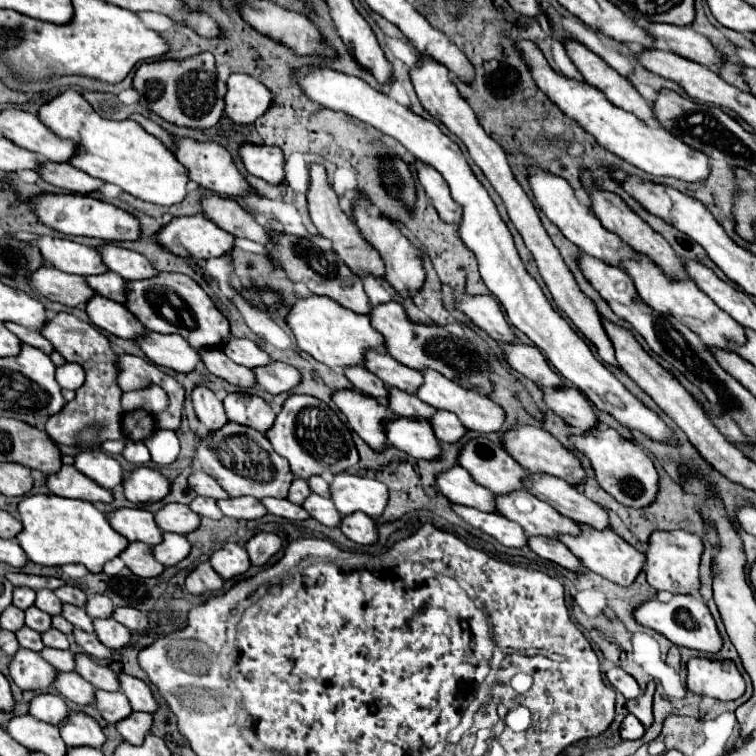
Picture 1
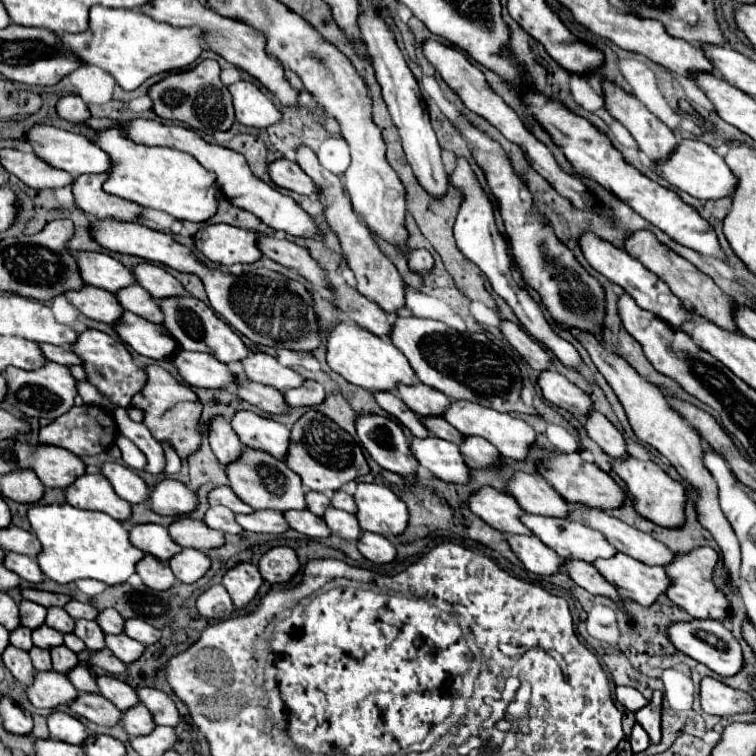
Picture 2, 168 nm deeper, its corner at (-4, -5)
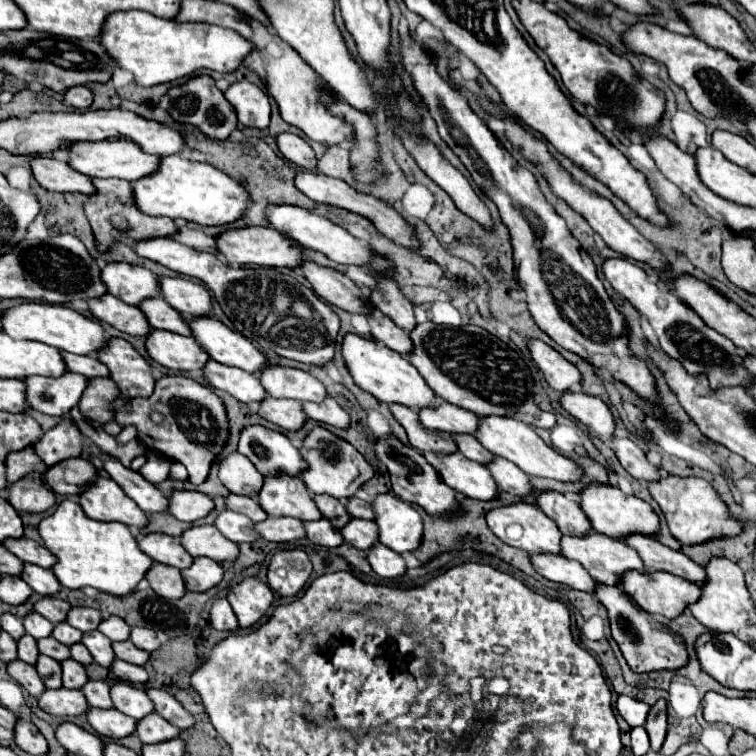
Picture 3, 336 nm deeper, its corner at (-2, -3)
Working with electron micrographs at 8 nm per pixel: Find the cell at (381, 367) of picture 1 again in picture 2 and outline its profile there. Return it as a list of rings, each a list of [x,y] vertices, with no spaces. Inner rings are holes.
[[[415,384],[415,386],[399,386],[397,388],[399,398],[419,416],[429,418],[429,416],[443,416],[443,410],[451,406],[451,400],[439,392],[431,390],[431,386],[425,384]]]

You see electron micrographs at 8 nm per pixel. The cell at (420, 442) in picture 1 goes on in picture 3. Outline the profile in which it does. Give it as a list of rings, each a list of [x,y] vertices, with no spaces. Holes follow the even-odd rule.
[[[461,452],[437,454],[437,460],[441,464],[439,474],[443,482],[453,490],[477,500],[491,500],[497,496],[499,488],[491,480],[489,470],[483,468],[483,464],[467,460],[465,456],[461,456]]]

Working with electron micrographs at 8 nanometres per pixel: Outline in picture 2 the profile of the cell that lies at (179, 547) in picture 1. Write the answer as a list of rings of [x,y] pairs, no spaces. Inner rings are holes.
[[[183,548],[181,554],[177,554],[169,560],[169,566],[171,566],[177,580],[181,580],[185,584],[195,584],[211,568],[211,560],[201,550]]]

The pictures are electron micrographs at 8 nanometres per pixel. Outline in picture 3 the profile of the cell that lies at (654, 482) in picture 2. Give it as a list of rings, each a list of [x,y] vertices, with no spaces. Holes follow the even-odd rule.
[[[663,476],[661,480],[653,480],[647,484],[653,500],[659,504],[671,534],[683,544],[697,544],[711,540],[715,536],[733,536],[741,532],[741,524],[733,518],[717,496],[713,486],[703,478],[677,478],[677,476]]]

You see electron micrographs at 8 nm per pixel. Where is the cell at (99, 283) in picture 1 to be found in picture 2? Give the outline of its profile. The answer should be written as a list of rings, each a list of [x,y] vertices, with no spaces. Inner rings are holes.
[[[133,284],[133,286],[127,286],[125,290],[119,290],[117,300],[123,304],[123,308],[127,312],[133,312],[149,322],[155,322],[155,324],[163,322],[163,312],[159,310],[159,304],[139,284]]]

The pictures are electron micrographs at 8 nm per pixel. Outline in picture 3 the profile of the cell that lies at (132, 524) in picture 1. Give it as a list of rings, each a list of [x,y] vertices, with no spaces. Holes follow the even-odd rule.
[[[161,532],[147,534],[139,540],[139,548],[153,560],[167,566],[175,566],[179,570],[187,568],[193,562],[189,552],[185,552],[185,548],[181,546],[179,538],[169,536],[169,534],[161,534]]]

